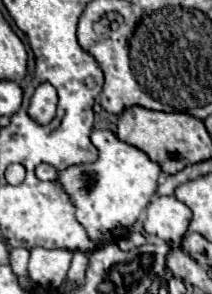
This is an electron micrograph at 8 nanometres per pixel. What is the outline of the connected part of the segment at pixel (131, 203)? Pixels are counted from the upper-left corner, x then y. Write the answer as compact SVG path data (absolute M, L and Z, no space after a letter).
M94 130L92 144L100 152L100 158L94 164L74 166L64 172L50 164L40 164L36 166L36 176L40 180L62 182L64 190L70 194L76 206L76 220L84 226L90 240L102 238L106 242L118 242L122 236L130 232L140 212L152 200L162 170L142 150L122 142L112 130Z

